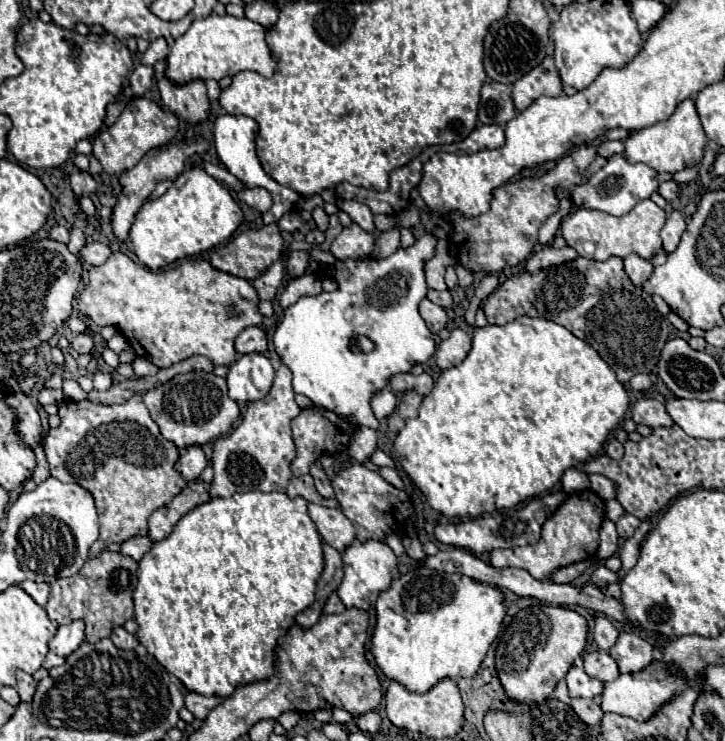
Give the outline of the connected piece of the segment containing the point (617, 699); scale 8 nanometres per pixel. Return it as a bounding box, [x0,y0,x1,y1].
[601,659,689,723]

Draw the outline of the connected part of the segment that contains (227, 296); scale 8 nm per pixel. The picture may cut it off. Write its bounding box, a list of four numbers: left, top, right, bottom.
[77,253,263,369]

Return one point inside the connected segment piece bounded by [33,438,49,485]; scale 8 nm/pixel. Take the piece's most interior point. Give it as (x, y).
(41, 473)

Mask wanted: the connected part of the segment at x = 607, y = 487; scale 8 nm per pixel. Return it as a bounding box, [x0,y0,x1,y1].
[589,475,615,501]

